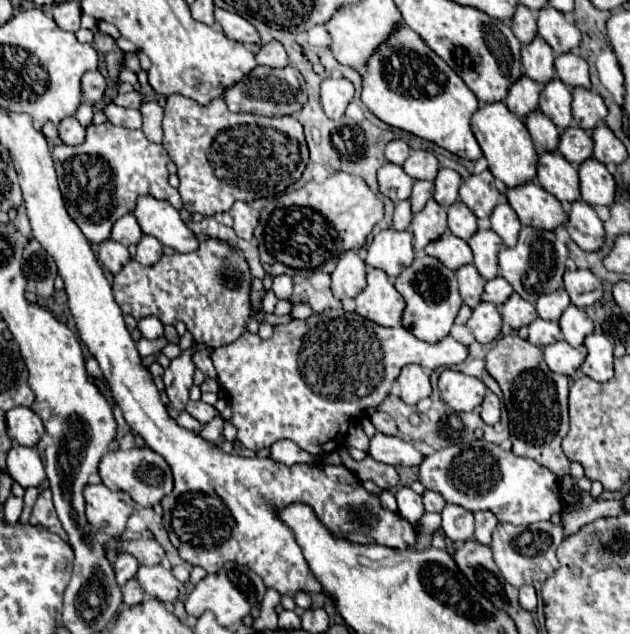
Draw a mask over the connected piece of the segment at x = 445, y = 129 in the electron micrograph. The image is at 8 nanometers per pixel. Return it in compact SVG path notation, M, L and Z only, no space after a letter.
M397 24L393 28L391 36L367 60L361 78L361 100L381 122L435 142L461 158L483 156L469 124L471 114L479 108L475 94L409 26Z

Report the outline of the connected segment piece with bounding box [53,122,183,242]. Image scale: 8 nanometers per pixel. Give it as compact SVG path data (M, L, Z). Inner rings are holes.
M109 122L87 126L87 138L79 146L61 144L53 148L65 208L91 242L107 240L113 222L133 212L133 202L141 194L153 194L155 198L165 198L177 210L183 208L179 192L169 186L169 160L163 144L149 142L141 130L129 130Z

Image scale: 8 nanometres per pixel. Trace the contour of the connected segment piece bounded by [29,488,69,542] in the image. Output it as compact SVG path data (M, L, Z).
M43 488L35 500L35 506L33 506L33 512L31 512L31 518L29 518L29 524L33 526L43 526L45 530L61 536L65 542L67 540L67 534L57 518L57 512L55 512L55 506L53 506L53 492L49 488Z

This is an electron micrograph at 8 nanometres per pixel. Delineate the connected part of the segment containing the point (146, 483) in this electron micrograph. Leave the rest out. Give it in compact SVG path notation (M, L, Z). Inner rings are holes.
M149 448L113 450L103 456L103 460L99 464L99 472L101 472L103 484L109 490L127 492L143 508L153 508L153 506L161 504L163 496L169 496L173 492L173 474L171 474L169 464L165 462L165 458L161 458L157 452L153 452ZM143 468L145 468L145 474L143 474Z

